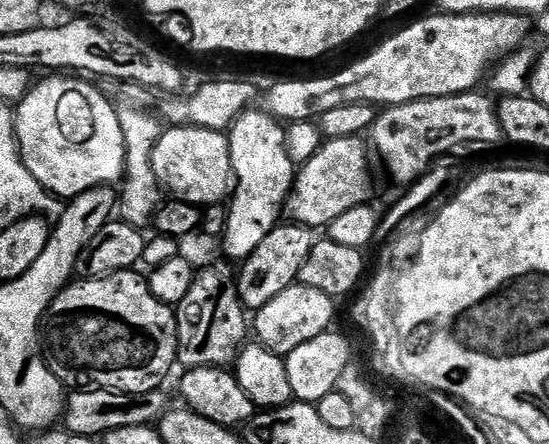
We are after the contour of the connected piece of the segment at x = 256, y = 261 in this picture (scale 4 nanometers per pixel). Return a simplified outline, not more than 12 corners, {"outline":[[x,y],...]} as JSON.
{"outline":[[275,226],[235,283],[249,311],[294,285],[318,241],[313,227]]}

